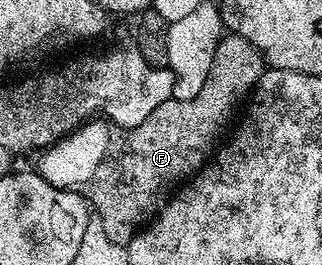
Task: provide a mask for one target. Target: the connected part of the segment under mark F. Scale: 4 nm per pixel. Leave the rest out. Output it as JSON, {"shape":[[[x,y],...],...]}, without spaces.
{"shape":[[[238,33],[225,34],[214,53],[210,73],[204,84],[198,89],[198,93],[189,99],[171,98],[162,101],[162,105],[158,105],[158,109],[154,109],[154,113],[150,113],[150,117],[146,117],[146,121],[142,121],[142,125],[131,127],[130,133],[117,142],[115,155],[102,162],[90,182],[90,190],[92,189],[92,195],[90,194],[91,210],[94,212],[95,218],[102,221],[102,229],[106,229],[106,237],[110,237],[110,241],[114,241],[114,245],[127,248],[128,242],[145,225],[151,224],[155,220],[177,188],[191,179],[209,162],[208,154],[212,150],[212,154],[217,150],[218,144],[225,138],[229,128],[233,126],[232,110],[235,107],[243,108],[245,106],[246,100],[255,91],[256,83],[264,76],[265,70],[264,56],[256,46],[250,41],[246,41],[246,37],[242,37]]]}

